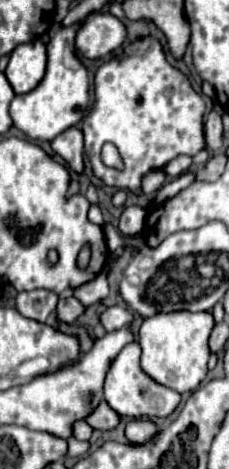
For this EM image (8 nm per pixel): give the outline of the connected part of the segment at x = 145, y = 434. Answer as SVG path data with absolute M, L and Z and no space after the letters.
M132 420L126 424L126 438L130 444L144 444L156 434L156 426L150 420Z

